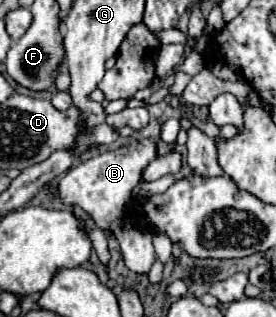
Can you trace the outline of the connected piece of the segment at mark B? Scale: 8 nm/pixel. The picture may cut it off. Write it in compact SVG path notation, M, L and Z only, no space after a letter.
M141 139L137 143L119 147L115 151L105 151L95 157L81 161L79 165L71 167L67 175L57 185L57 199L63 205L77 205L81 207L97 227L103 231L113 231L125 217L125 207L131 195L131 187L141 181L141 169L149 165L157 157L157 145L151 139Z

